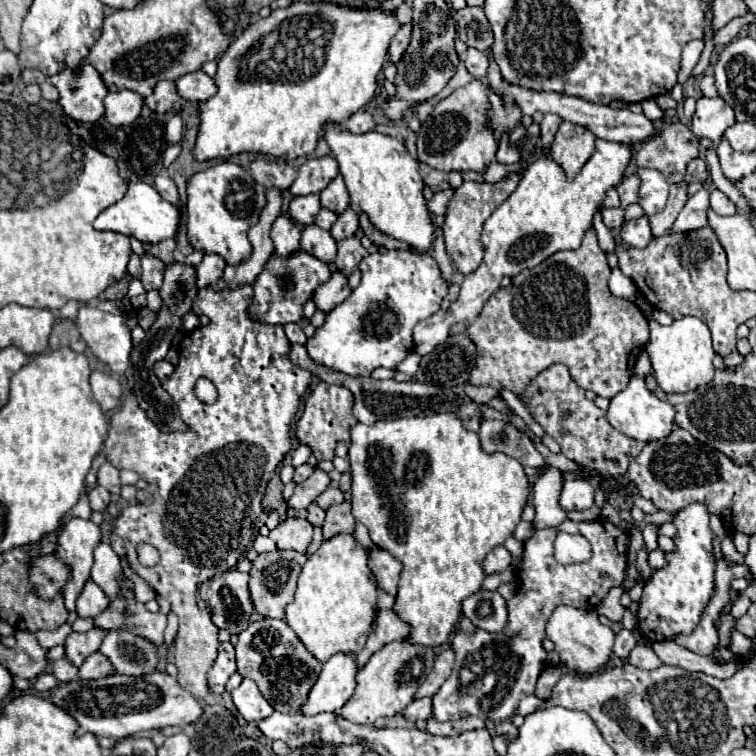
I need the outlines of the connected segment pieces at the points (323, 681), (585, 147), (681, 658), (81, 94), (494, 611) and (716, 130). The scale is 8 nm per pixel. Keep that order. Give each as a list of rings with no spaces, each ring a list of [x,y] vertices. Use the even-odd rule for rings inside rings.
[[[333,655],[321,669],[319,679],[311,687],[307,701],[295,709],[299,715],[317,715],[323,711],[339,711],[355,689],[355,675],[359,667],[353,655]]]
[[[563,121],[551,143],[551,159],[565,171],[571,181],[595,153],[595,135],[581,125]]]
[[[661,641],[661,643],[655,643],[653,645],[655,653],[659,655],[659,659],[665,663],[665,665],[675,665],[675,667],[681,667],[681,669],[687,669],[687,671],[703,671],[707,675],[713,675],[713,677],[731,677],[735,671],[731,671],[731,663],[725,663],[725,665],[715,665],[713,661],[709,661],[707,657],[701,657],[701,655],[693,655],[693,651],[689,651],[687,647],[683,645],[677,645],[675,641]]]
[[[91,65],[81,67],[79,73],[73,69],[63,69],[59,75],[49,77],[47,81],[59,89],[59,105],[71,119],[95,123],[103,115],[103,99],[107,95],[107,87]]]
[[[479,591],[463,601],[463,615],[483,631],[499,633],[507,625],[507,603],[497,591]]]
[[[701,97],[697,101],[697,111],[691,121],[691,131],[697,139],[709,139],[715,145],[721,141],[725,129],[729,129],[735,123],[733,109],[721,99],[709,99]]]

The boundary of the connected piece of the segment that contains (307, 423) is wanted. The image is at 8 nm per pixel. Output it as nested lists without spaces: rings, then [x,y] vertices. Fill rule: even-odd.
[[[317,383],[313,387],[313,391],[309,393],[309,397],[305,401],[303,415],[301,415],[301,419],[297,421],[297,427],[295,427],[295,435],[301,443],[311,447],[317,461],[325,461],[325,459],[331,461],[335,457],[337,443],[349,441],[349,429],[357,423],[351,409],[353,409],[353,397],[351,397],[351,391],[347,387]]]

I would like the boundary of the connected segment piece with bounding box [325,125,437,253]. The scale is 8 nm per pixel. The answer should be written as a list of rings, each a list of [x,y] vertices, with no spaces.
[[[333,125],[325,127],[325,139],[339,163],[339,171],[349,189],[351,201],[367,213],[369,221],[381,231],[407,245],[417,253],[427,253],[435,243],[435,231],[427,199],[423,197],[423,177],[419,163],[409,155],[405,145],[383,133],[355,135],[349,131],[337,133]]]

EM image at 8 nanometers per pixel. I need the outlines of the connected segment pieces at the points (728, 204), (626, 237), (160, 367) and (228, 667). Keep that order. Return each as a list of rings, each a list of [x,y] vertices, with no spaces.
[[[719,189],[711,191],[711,209],[719,215],[735,215],[737,213],[735,203],[725,193],[721,193]]]
[[[643,215],[639,219],[633,219],[633,221],[625,221],[623,223],[623,229],[621,229],[621,237],[625,243],[629,243],[631,247],[647,247],[649,241],[653,239],[651,235],[651,227],[649,227],[649,217]]]
[[[157,361],[157,363],[155,363],[155,367],[153,367],[153,371],[155,371],[157,379],[159,379],[159,381],[163,381],[163,379],[167,379],[167,377],[175,371],[175,367],[173,367],[169,361]]]
[[[221,643],[219,645],[219,655],[215,659],[215,665],[207,673],[209,689],[213,693],[223,693],[227,679],[237,671],[235,665],[235,649],[231,643]]]

